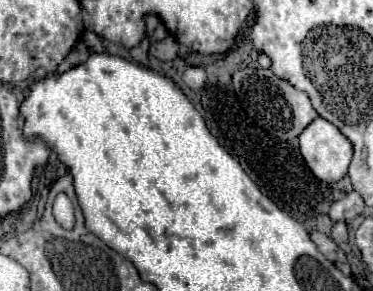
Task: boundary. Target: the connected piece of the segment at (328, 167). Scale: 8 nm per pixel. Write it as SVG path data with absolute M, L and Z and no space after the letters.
M314 119L298 137L300 153L318 181L338 183L352 159L350 141L330 121Z

